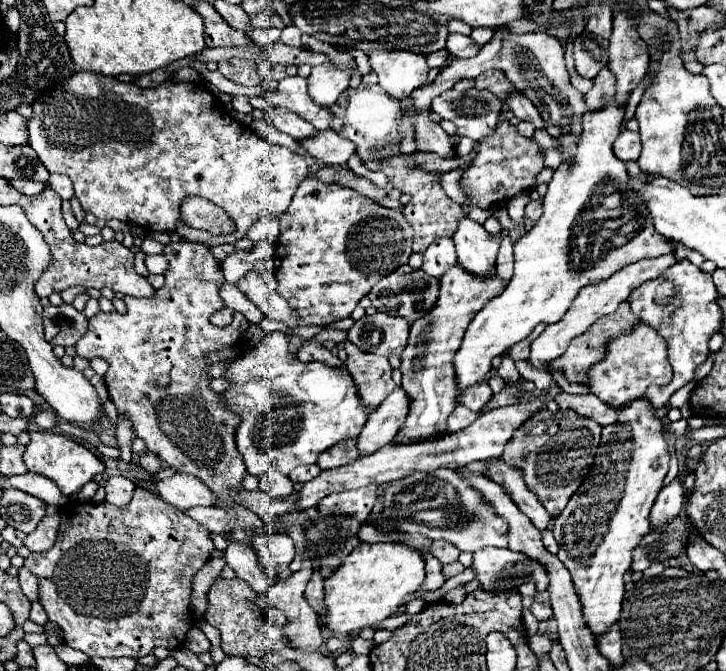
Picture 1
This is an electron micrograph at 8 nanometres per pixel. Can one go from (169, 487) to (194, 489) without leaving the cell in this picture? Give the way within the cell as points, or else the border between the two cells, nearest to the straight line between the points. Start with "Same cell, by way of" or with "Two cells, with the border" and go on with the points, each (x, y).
Same cell, by way of (182, 487)

